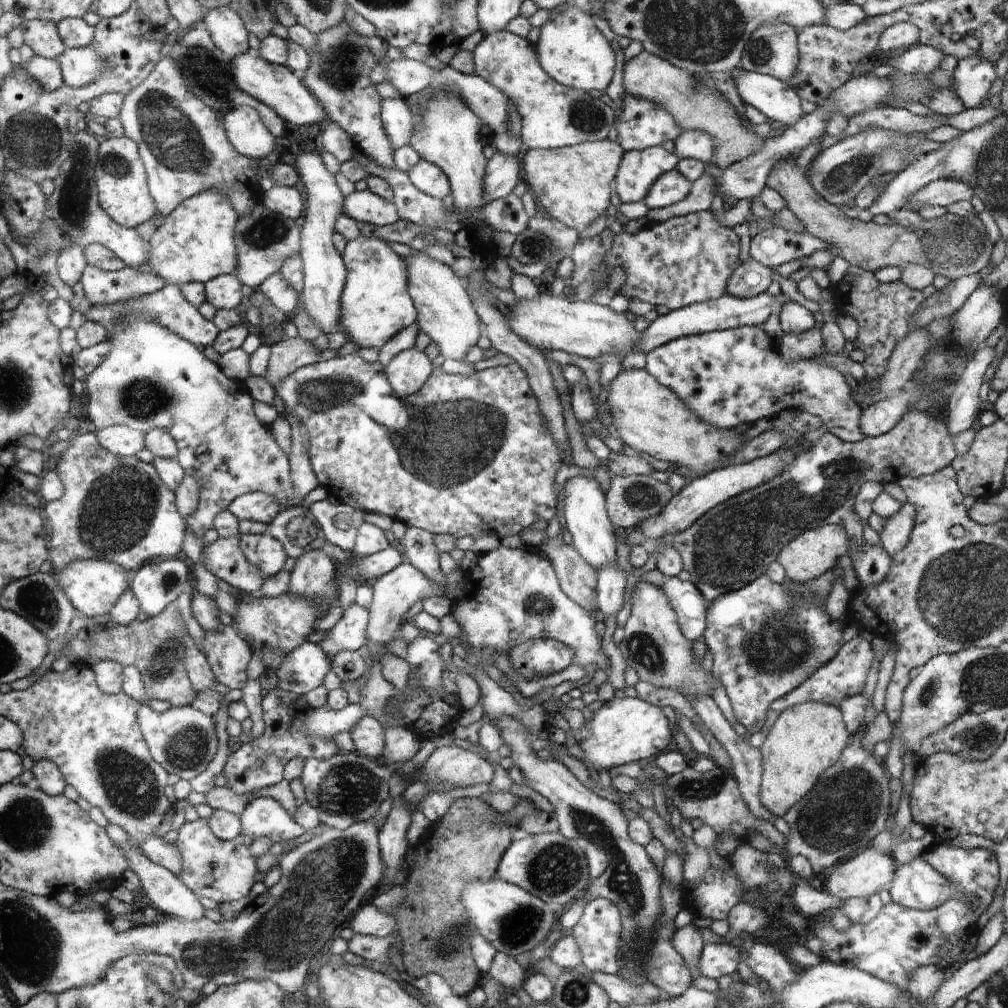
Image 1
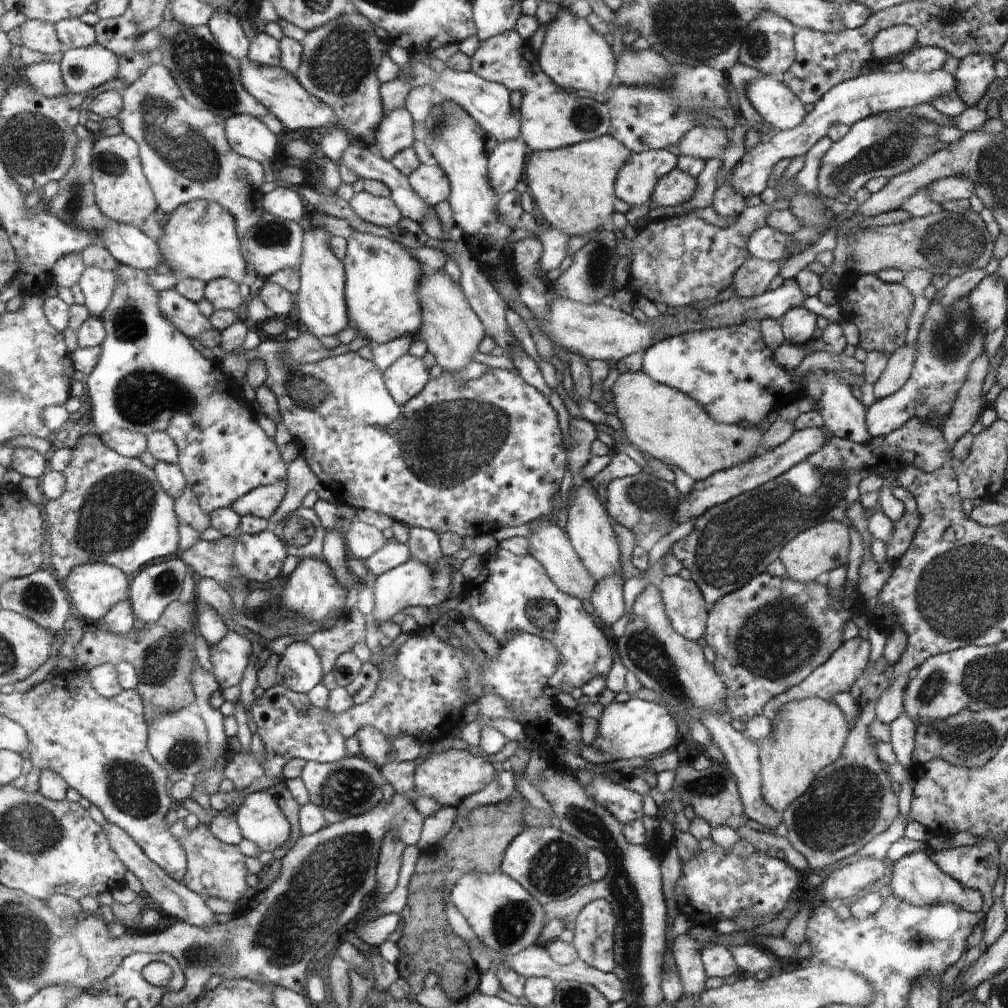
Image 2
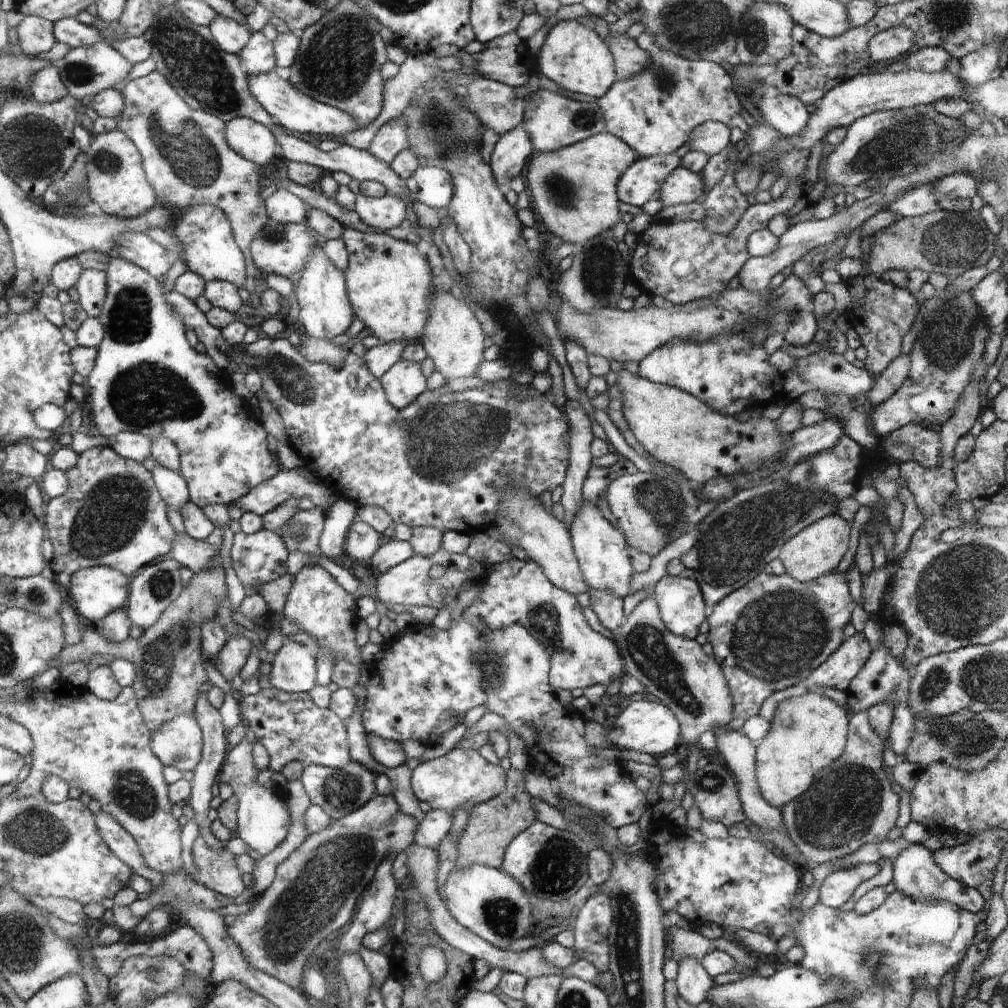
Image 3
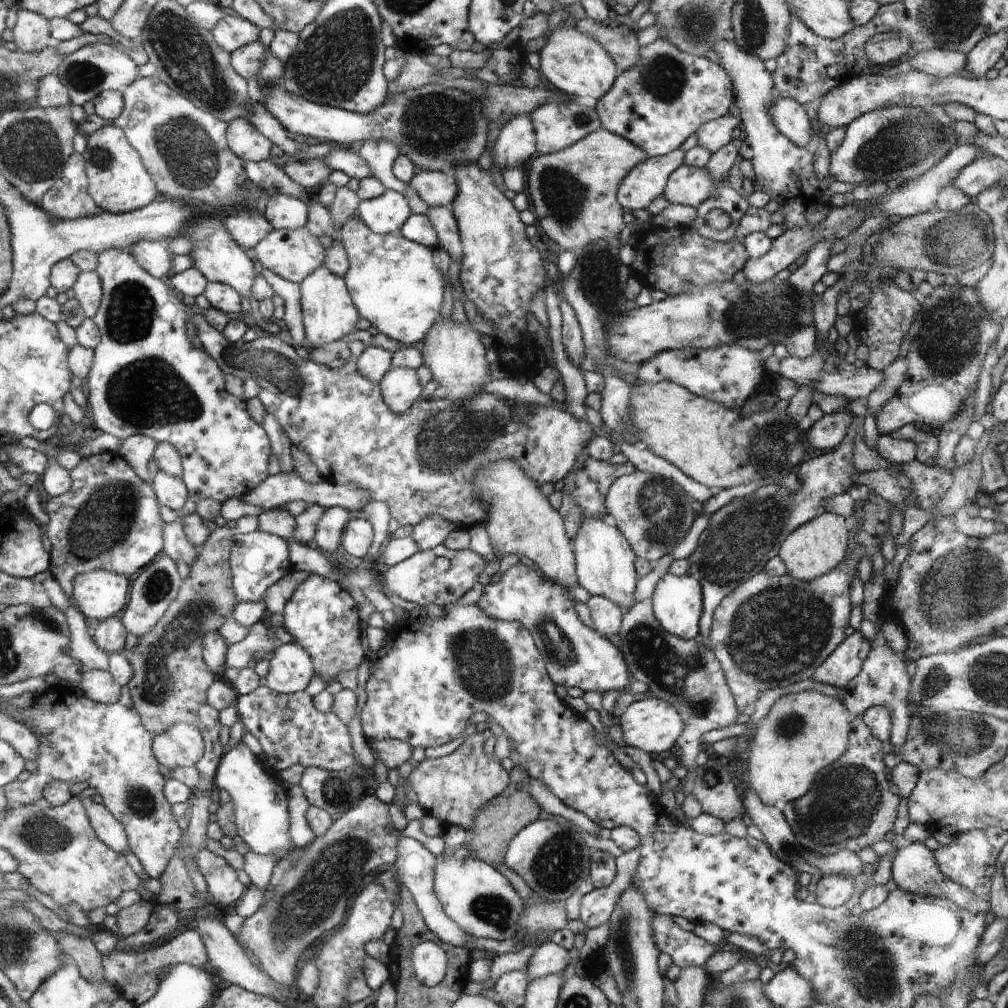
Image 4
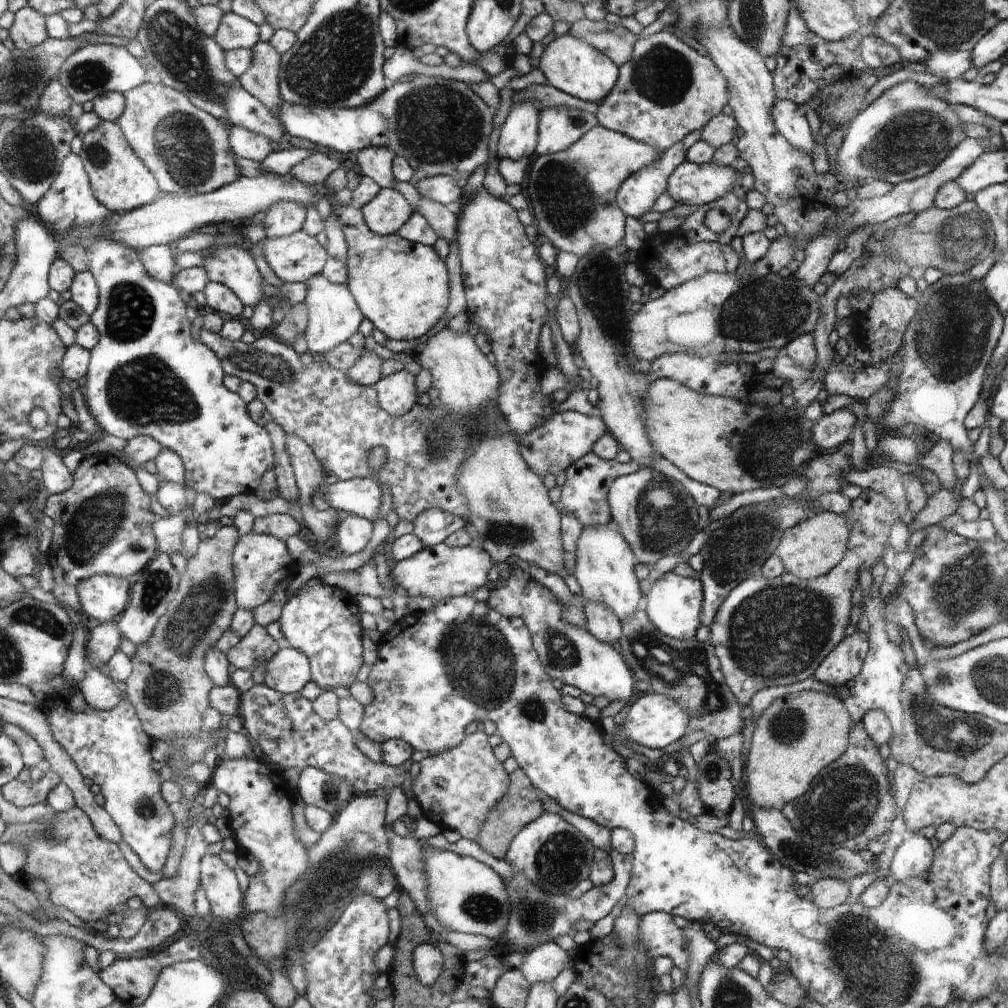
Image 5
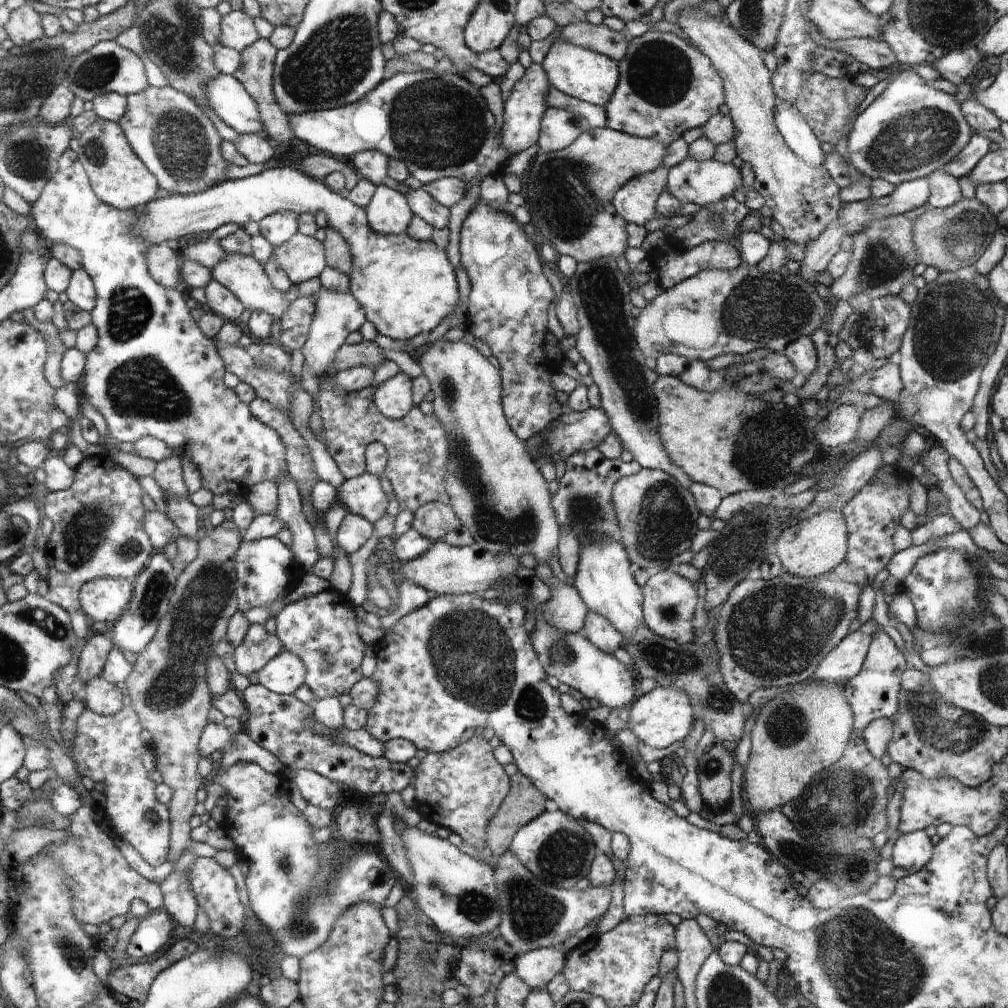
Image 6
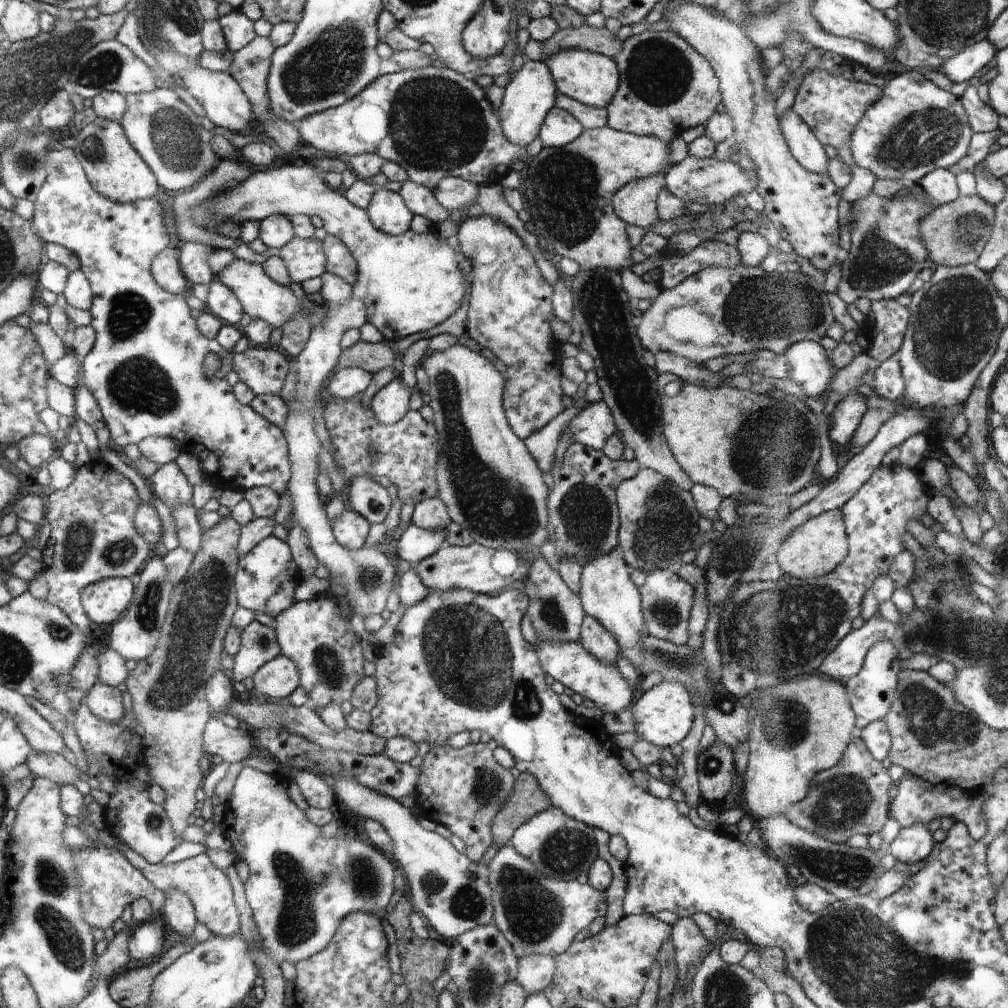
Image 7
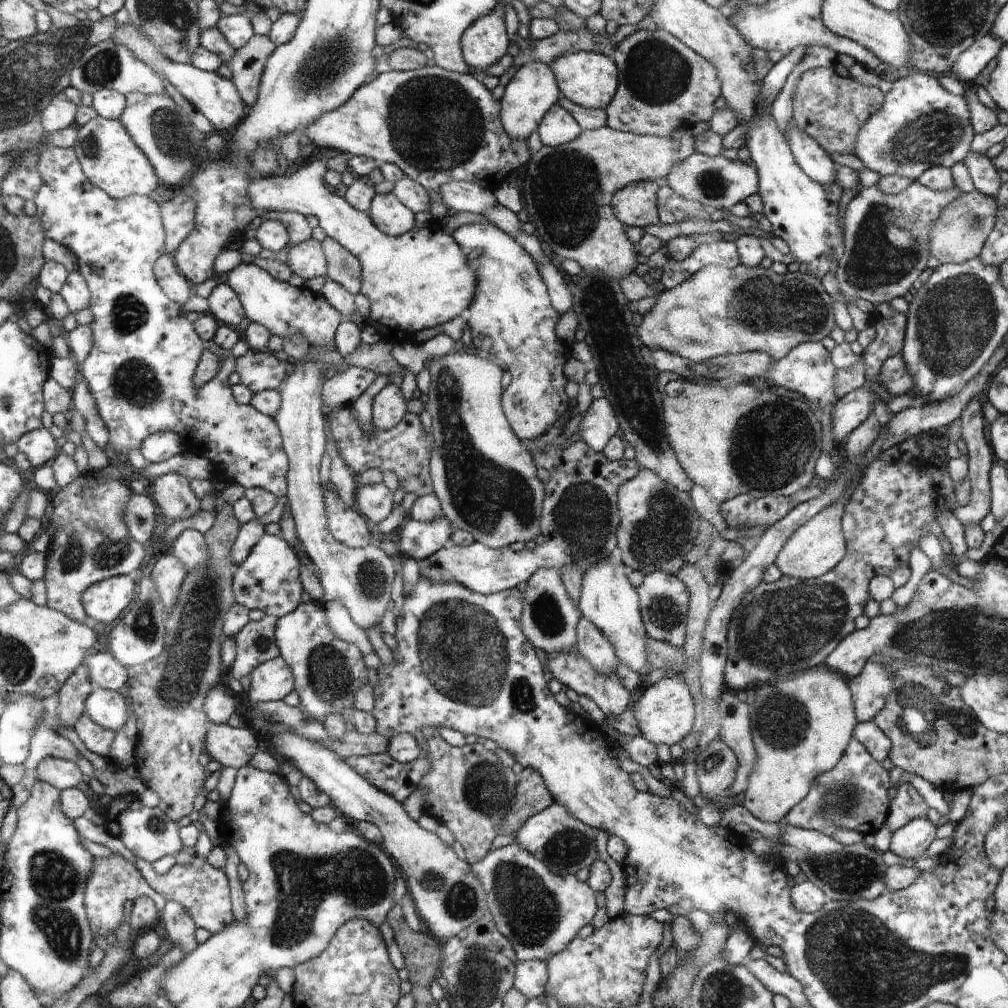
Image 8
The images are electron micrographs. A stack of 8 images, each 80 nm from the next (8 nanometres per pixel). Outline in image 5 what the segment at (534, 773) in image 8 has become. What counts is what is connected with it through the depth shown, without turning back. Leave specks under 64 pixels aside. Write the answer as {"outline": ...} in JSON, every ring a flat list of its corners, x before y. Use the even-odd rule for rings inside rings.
{"outline":[[518,767,511,774,511,788,508,790,506,796,500,799,496,808,492,810,492,814,488,816,488,820,484,822,482,830,476,842,485,850,490,856,497,859,506,859,507,852,510,850,511,843,514,838,527,826,528,823,534,822,542,815,545,810,542,807,541,800,538,799,537,787,532,784,532,781,527,777,520,767]]}

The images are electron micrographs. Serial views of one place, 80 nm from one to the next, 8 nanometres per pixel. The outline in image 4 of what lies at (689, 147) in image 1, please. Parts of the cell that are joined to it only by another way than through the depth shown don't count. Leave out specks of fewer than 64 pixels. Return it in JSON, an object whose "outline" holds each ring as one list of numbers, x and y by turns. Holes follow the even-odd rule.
{"outline":[[724,117,704,123,695,133,699,144,713,153,730,143,732,130,738,126,741,126,740,117]]}

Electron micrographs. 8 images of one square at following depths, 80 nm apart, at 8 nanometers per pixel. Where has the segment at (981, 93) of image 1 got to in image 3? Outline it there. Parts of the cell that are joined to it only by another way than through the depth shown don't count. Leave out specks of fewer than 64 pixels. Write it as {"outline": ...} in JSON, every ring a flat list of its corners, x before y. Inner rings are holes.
{"outline":[[986,44,981,49,963,56,960,61,958,76,968,87,983,85,992,78,992,72,998,65,998,53,1001,44]]}

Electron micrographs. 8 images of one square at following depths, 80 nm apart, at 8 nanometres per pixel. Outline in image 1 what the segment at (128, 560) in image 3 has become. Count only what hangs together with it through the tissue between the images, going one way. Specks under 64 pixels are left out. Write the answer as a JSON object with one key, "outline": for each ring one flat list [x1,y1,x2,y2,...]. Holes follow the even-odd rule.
{"outline":[[95,433,75,434,62,454,56,472,62,481,64,494,45,508,53,532,54,572,64,571,76,559,102,559,115,562,133,573,154,556,174,558,180,554,186,534,185,518,176,506,175,491,160,480,155,465,140,461,136,455,116,456,99,443]]}

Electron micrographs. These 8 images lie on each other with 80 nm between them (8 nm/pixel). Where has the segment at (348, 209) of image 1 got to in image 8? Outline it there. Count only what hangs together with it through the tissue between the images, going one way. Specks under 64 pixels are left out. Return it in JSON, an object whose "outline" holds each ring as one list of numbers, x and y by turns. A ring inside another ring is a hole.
{"outline":[[392,192,375,194,368,213,374,223,390,236,399,237,415,226,415,213]]}

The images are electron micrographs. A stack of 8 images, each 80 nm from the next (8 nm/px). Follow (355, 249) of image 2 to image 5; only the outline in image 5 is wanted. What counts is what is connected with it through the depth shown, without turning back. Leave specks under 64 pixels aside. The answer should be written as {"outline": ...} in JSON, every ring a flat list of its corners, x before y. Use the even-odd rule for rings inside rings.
{"outline":[[333,198,332,199,332,215,336,215,340,222,342,223,342,230,345,236,345,241,347,244,347,258,345,262,348,264,348,279,346,279,345,285,351,289,351,292,354,294,355,300,361,312,363,313,364,318,367,318,373,325,374,328,378,328,386,334,388,339,396,340,416,340,420,336,424,336,428,330,436,324,436,320,440,320,444,316,444,310,448,306,448,298,450,298,450,278,448,278,448,270,444,266,444,262,438,258,438,254,434,252,434,247,424,246,424,244,413,244,412,241,406,240,404,237,401,237,398,233,393,235,380,235,379,233,372,232,369,228,366,220,363,216,361,209,356,208,354,204,344,207,340,211,333,210]]}

